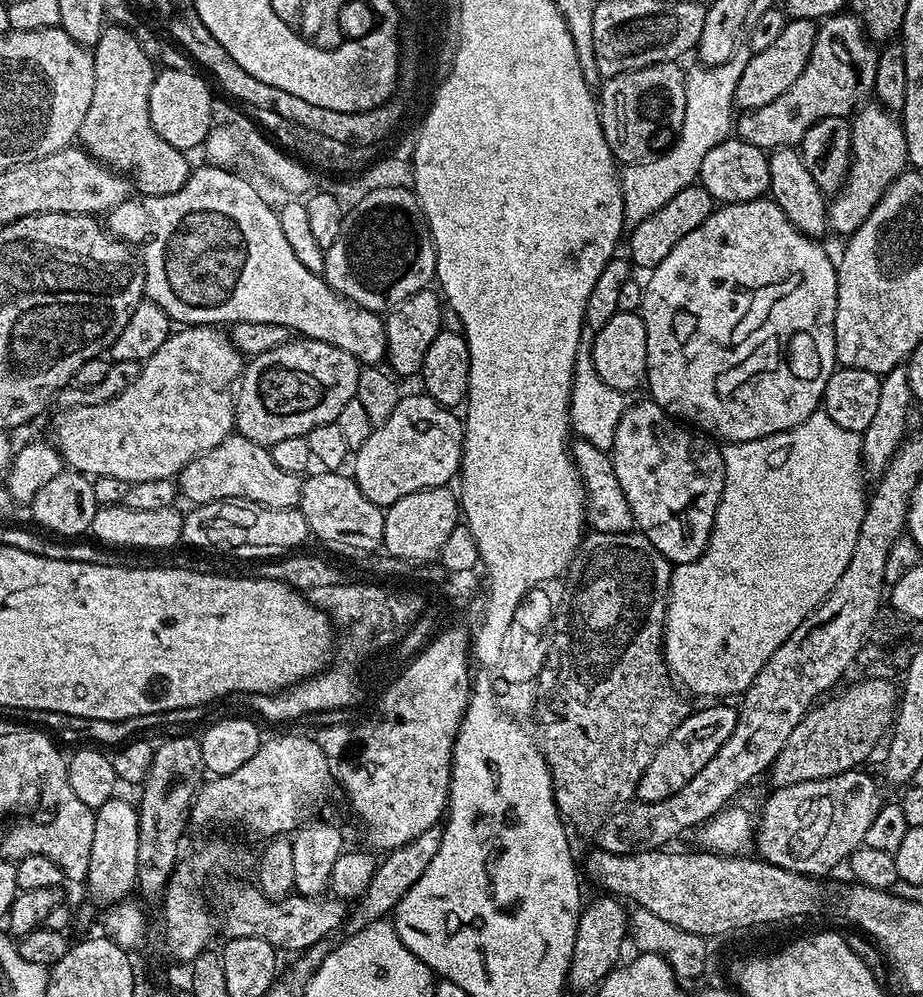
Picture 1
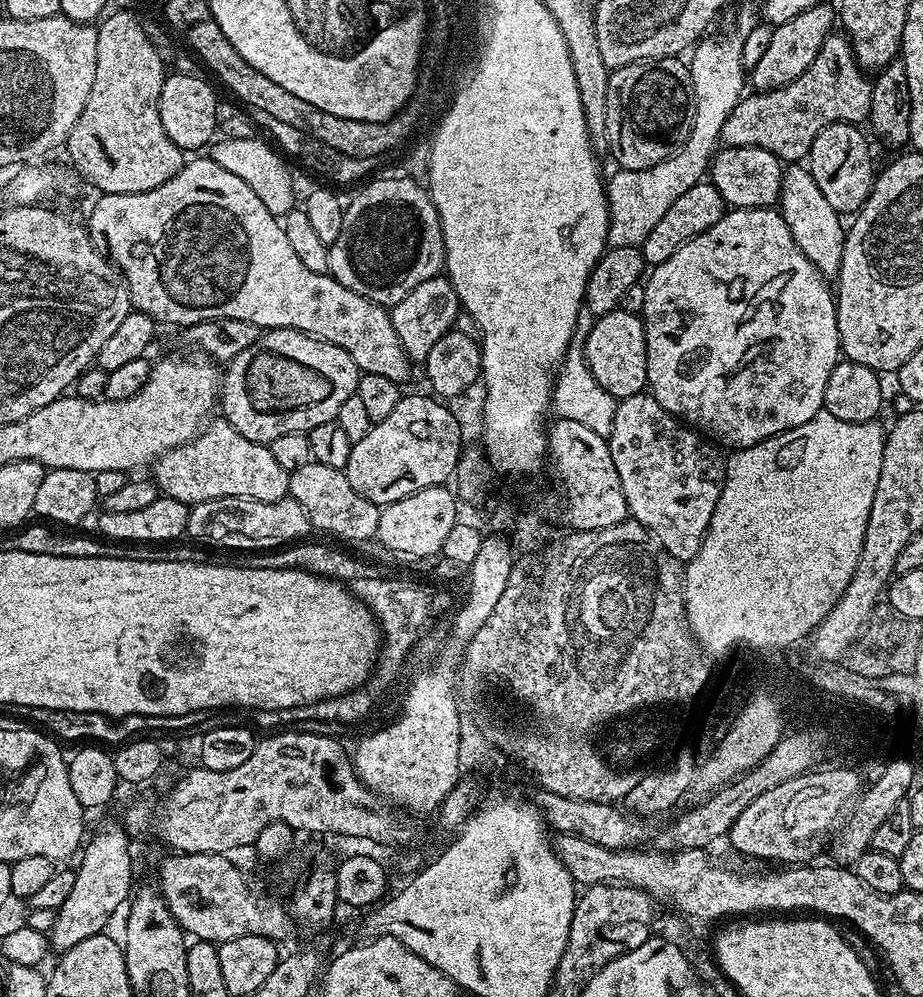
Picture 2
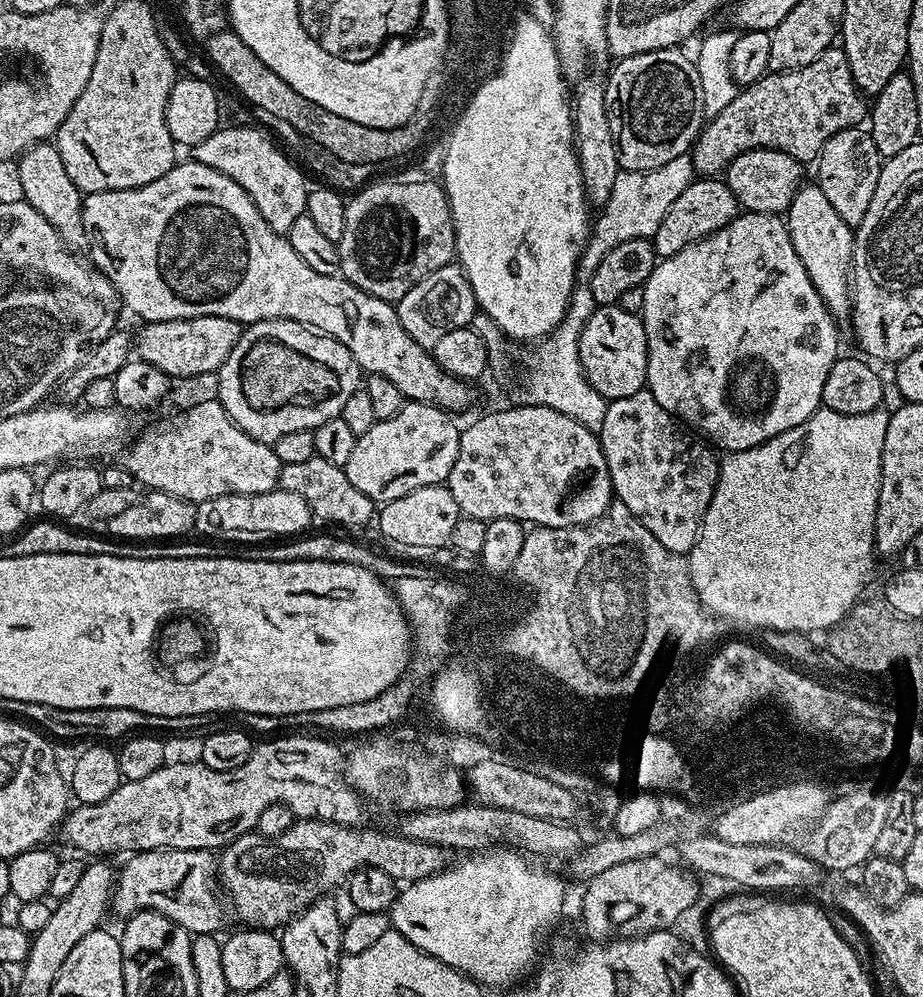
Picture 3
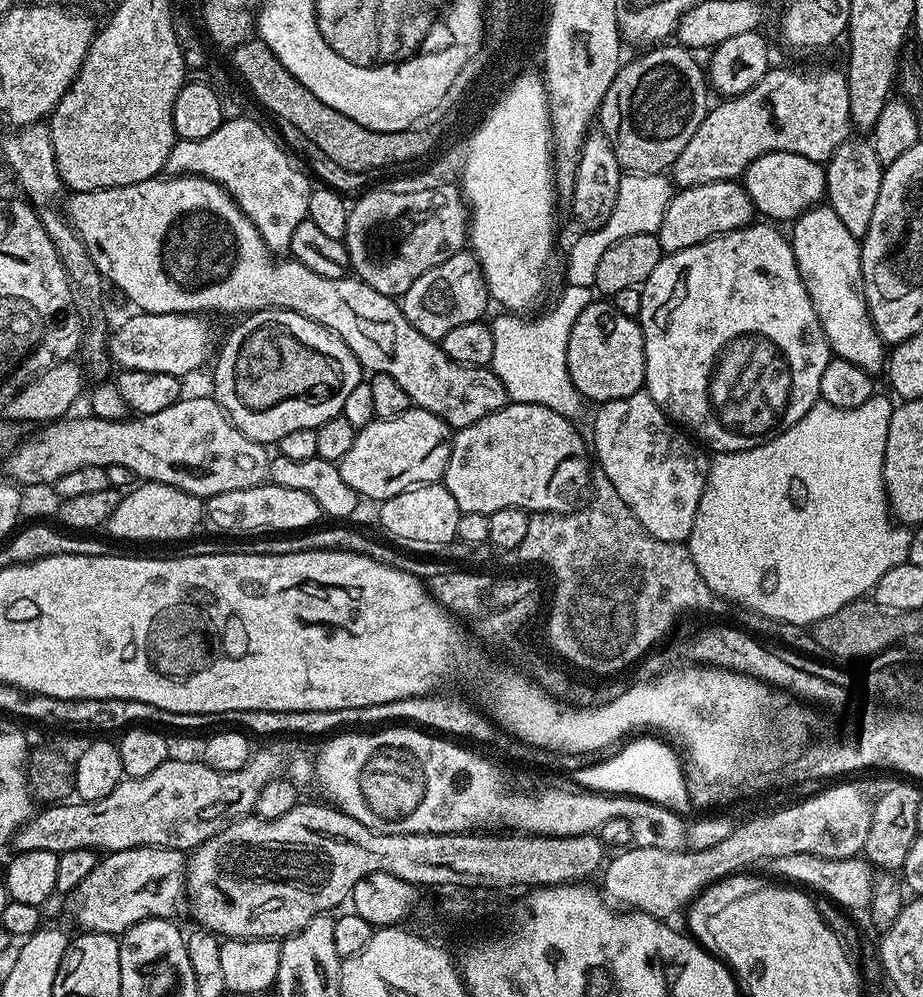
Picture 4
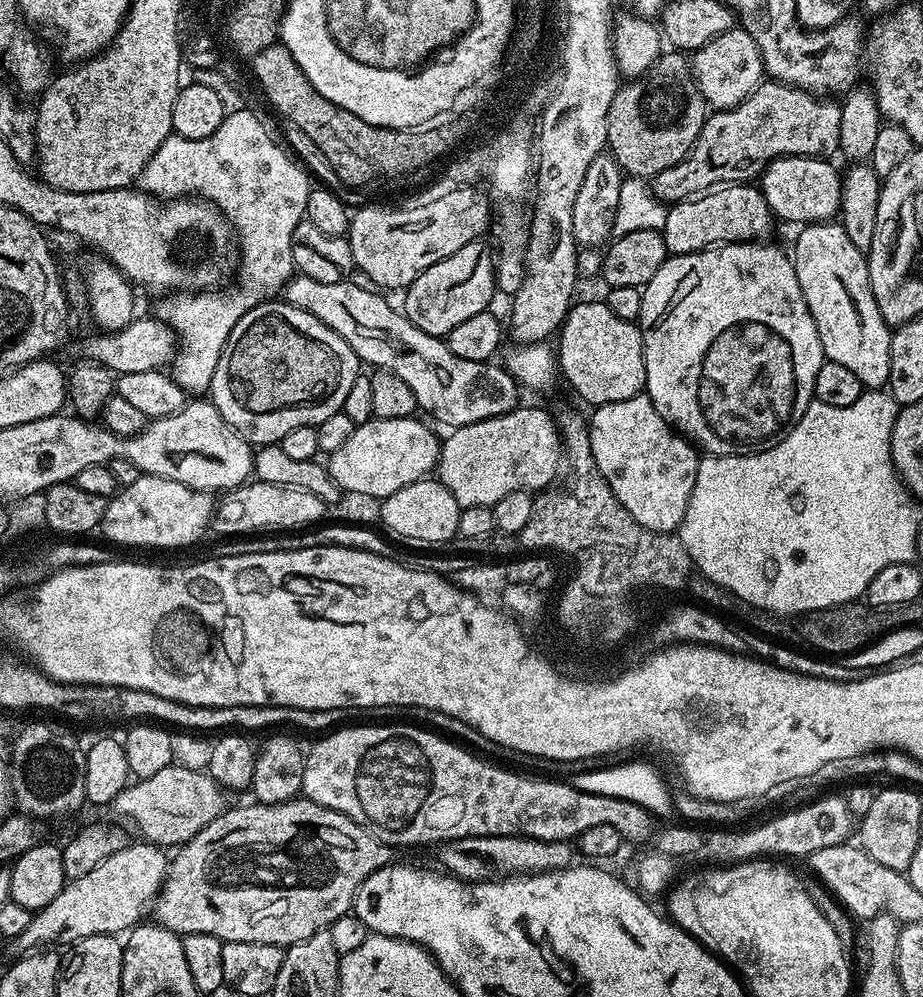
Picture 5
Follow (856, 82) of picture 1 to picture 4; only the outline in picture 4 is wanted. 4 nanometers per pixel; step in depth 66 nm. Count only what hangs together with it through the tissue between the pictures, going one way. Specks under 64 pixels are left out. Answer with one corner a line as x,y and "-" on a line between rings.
769,67
753,88
740,96
713,103
694,138
686,142
670,169
677,189
693,188
719,180
736,180
762,154
789,152
817,162
827,162
853,129
847,78
843,71
807,76
792,68

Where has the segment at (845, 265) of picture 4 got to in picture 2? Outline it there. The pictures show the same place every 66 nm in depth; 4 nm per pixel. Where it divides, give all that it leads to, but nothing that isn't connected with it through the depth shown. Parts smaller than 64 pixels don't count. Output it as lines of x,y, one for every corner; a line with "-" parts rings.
785,167
782,186
780,187
780,199
778,211
781,218
786,222
798,250
810,258
810,262
826,278
834,278
840,273
842,266
842,250
844,249
844,237
846,224
841,213
826,202
822,190
818,190
818,182
808,173
807,167

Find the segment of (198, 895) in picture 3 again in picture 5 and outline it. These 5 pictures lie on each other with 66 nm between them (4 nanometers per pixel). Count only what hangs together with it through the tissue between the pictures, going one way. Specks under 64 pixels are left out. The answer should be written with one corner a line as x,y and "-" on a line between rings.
125,843
124,848
110,854
106,862
98,862
90,874
67,881
58,898
54,898
50,906
33,912
30,926
16,936
14,947
17,953
31,954
44,950
56,946
52,944
59,940
72,946
82,938
120,934
120,931
131,930
141,923
156,903
156,896
168,876
170,860
167,855
164,857
165,849
159,844
139,843

